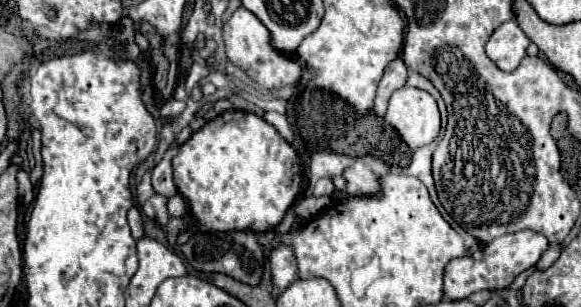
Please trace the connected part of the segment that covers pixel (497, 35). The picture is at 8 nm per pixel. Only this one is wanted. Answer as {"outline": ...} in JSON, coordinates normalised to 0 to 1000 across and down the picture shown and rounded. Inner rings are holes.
{"outline":[[[874,65],[861,91],[854,91],[850,111],[843,117],[843,130],[836,143],[836,176],[843,182],[843,195],[850,195],[857,208],[857,221],[878,235],[905,182],[909,143],[912,143],[912,130],[905,124],[905,111],[892,85],[892,72]]]}

